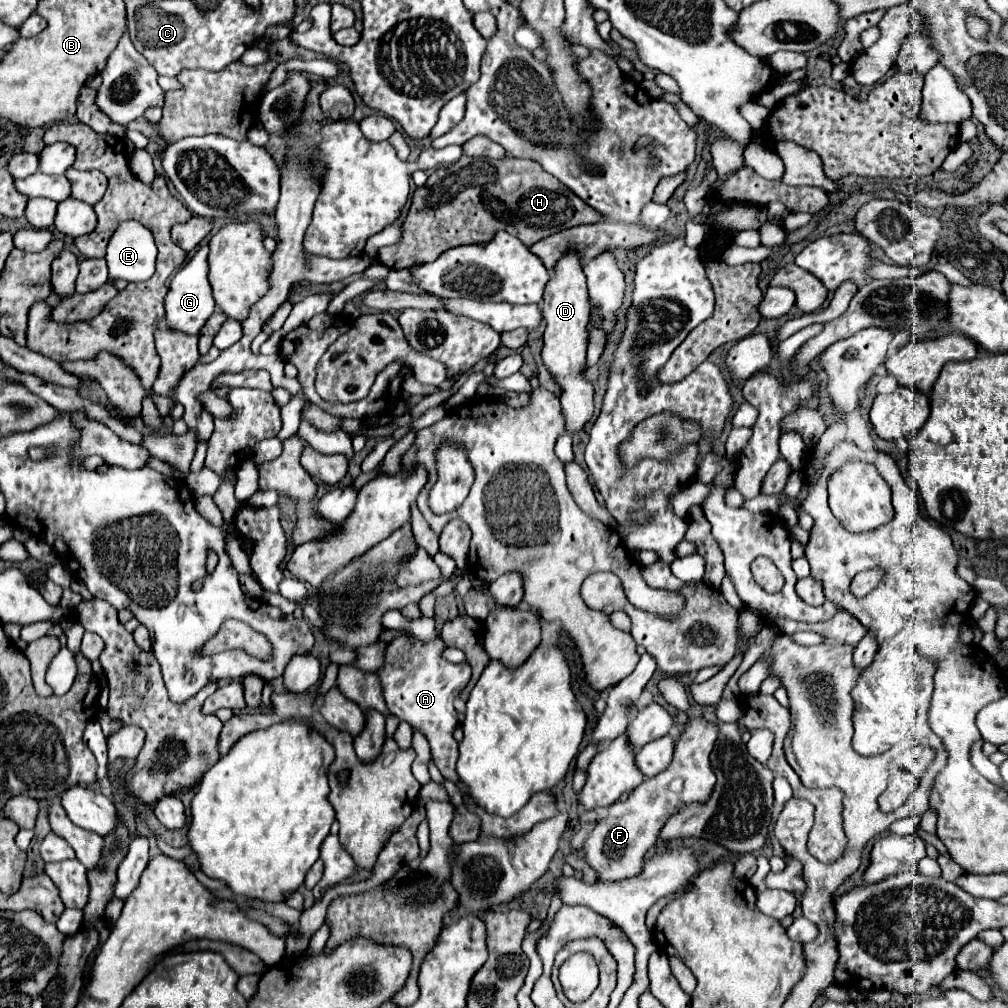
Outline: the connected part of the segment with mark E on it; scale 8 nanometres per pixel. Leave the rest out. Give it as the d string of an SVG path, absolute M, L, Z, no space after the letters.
M136 220L122 222L108 242L106 262L110 278L146 282L154 274L156 244L148 228Z

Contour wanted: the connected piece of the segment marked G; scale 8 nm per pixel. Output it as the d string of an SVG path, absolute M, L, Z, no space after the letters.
M202 246L172 278L168 294L166 294L166 328L182 334L196 336L206 320L214 314L214 298L208 284L208 246Z

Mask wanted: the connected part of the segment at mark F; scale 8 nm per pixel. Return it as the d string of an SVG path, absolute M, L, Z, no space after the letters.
M690 718L674 744L670 766L658 776L644 780L626 802L608 806L608 816L602 818L588 840L584 854L588 864L600 874L600 880L622 880L640 872L644 854L654 846L664 822L688 804L706 804L716 784L716 774L710 764L710 752L718 738L718 726L706 718Z

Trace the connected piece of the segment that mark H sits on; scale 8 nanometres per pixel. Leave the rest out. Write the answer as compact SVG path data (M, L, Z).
M462 156L456 164L442 166L434 174L430 174L426 186L416 188L412 196L412 206L408 210L408 216L404 220L404 232L400 242L380 248L378 260L394 270L410 268L416 264L426 264L436 260L444 250L460 246L460 244L474 244L474 242L488 242L498 230L506 230L512 236L518 236L522 244L532 246L538 240L556 234L564 228L572 228L578 224L594 224L602 220L602 216L584 200L580 200L570 188L560 184L552 174L544 172L540 164L534 160L516 160L516 158L504 158L504 160L484 160L484 158L468 158Z

